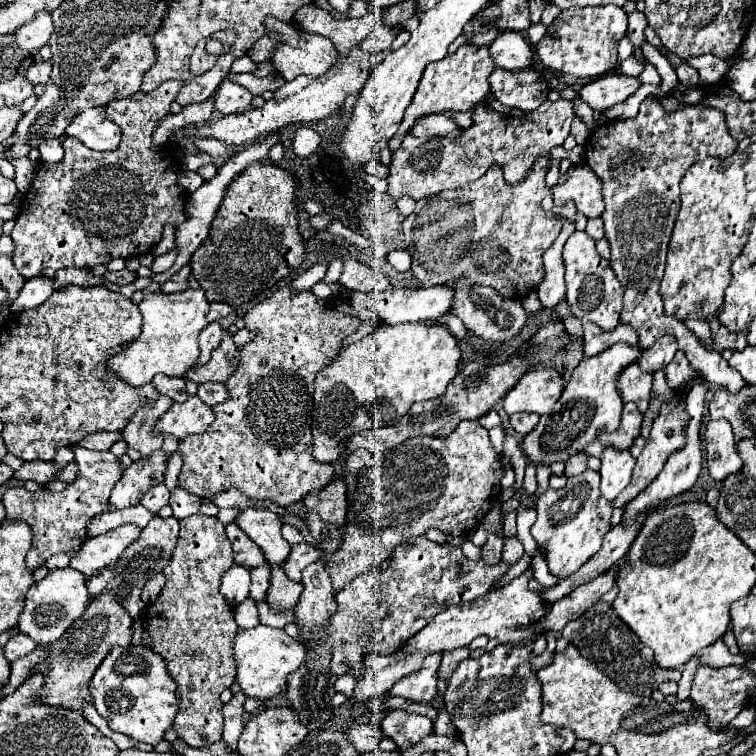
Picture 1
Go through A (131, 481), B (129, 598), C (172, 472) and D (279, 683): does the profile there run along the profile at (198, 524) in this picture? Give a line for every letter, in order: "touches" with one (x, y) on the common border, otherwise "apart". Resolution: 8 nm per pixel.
A: apart
B: touches (174, 548)
C: apart
D: touches (233, 654)

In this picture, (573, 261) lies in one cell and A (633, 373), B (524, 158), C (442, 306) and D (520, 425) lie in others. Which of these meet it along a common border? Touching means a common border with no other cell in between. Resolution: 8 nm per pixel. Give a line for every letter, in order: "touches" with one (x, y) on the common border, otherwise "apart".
A: apart
B: apart
C: apart
D: apart

